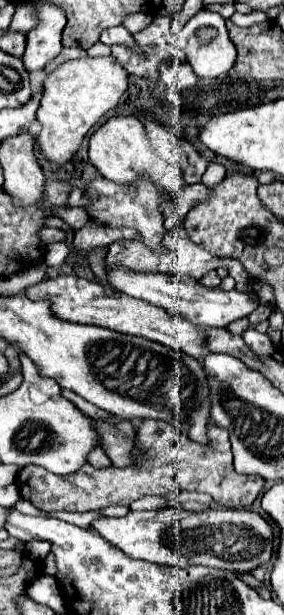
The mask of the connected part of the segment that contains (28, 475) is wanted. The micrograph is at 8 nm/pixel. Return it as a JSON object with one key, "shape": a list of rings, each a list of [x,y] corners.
{"shape":[[[145,419],[137,431],[137,445],[147,449],[147,459],[143,463],[131,465],[127,469],[107,467],[93,469],[89,463],[81,467],[75,475],[55,475],[37,465],[27,465],[17,475],[17,485],[21,497],[31,501],[35,507],[53,511],[91,511],[109,505],[129,505],[145,495],[167,495],[171,491],[201,491],[209,493],[221,507],[245,509],[251,507],[259,497],[265,481],[257,475],[239,475],[233,469],[233,455],[229,433],[217,425],[209,425],[209,445],[197,445],[189,441],[187,427],[173,427],[163,421]]]}

